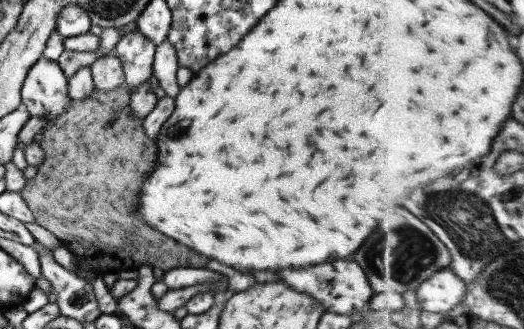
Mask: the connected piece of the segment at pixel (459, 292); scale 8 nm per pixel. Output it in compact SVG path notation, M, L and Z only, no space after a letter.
M449 266L435 271L419 285L411 301L429 312L445 313L463 302L467 294L466 282Z

